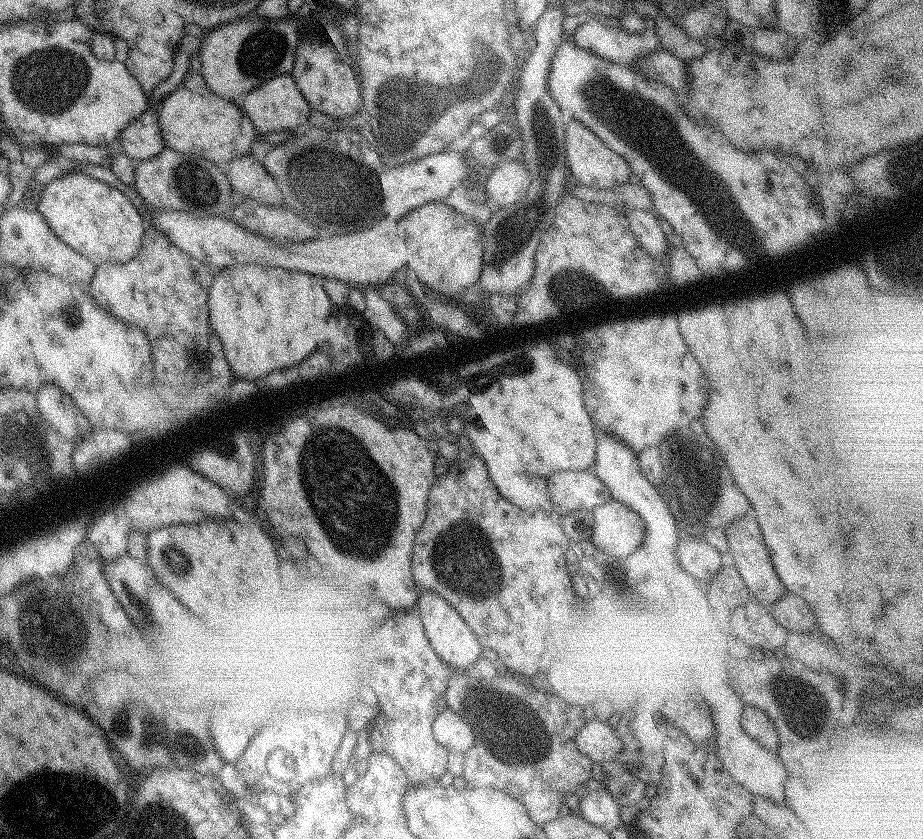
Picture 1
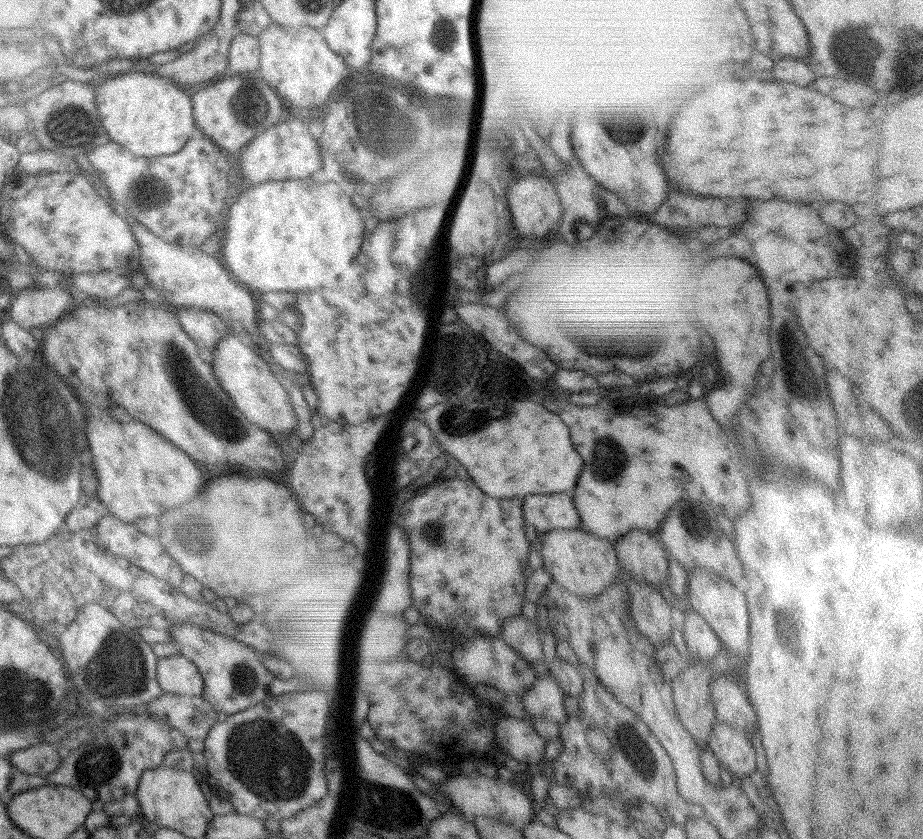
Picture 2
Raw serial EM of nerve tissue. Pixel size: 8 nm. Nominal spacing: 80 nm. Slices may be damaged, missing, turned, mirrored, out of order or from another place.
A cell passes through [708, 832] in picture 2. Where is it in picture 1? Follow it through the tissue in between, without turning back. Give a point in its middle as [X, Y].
[756, 723]

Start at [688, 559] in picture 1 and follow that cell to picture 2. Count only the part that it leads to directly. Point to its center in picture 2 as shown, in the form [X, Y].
[701, 640]

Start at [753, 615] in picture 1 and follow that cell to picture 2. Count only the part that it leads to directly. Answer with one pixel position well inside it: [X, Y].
[729, 744]

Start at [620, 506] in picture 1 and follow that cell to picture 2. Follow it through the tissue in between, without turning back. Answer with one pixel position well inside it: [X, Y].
[579, 561]

